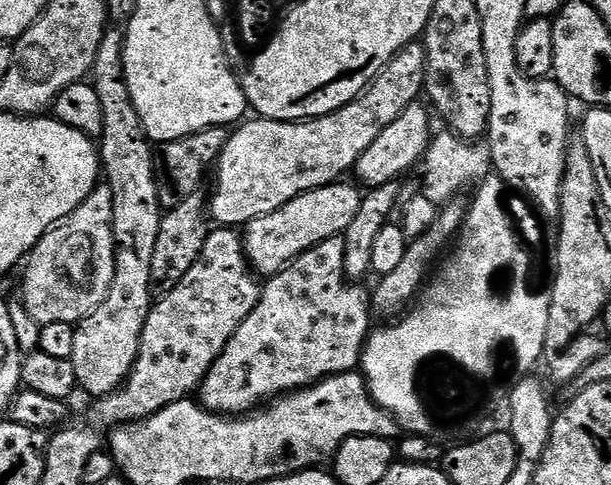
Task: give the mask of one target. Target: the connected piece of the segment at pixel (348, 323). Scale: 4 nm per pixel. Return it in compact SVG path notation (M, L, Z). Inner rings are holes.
M343 237L331 238L330 240L322 240L322 244L302 252L302 256L295 258L292 264L287 266L285 270L280 271L279 274L271 275L263 283L260 299L254 308L254 312L250 312L250 316L246 316L246 320L240 325L238 332L234 332L234 336L230 336L230 344L226 344L222 356L218 356L218 360L214 360L214 364L210 368L210 372L206 372L204 382L200 385L198 391L199 405L203 406L206 410L212 411L213 414L243 416L257 409L261 404L267 403L269 400L275 400L289 392L302 390L306 386L314 386L322 379L331 378L334 374L347 374L355 371L361 365L364 357L364 345L368 343L368 335L374 326L374 323L372 323L374 314L369 291L367 289L364 291L360 287L363 285L353 284L348 279L344 271L345 264L346 244Z

